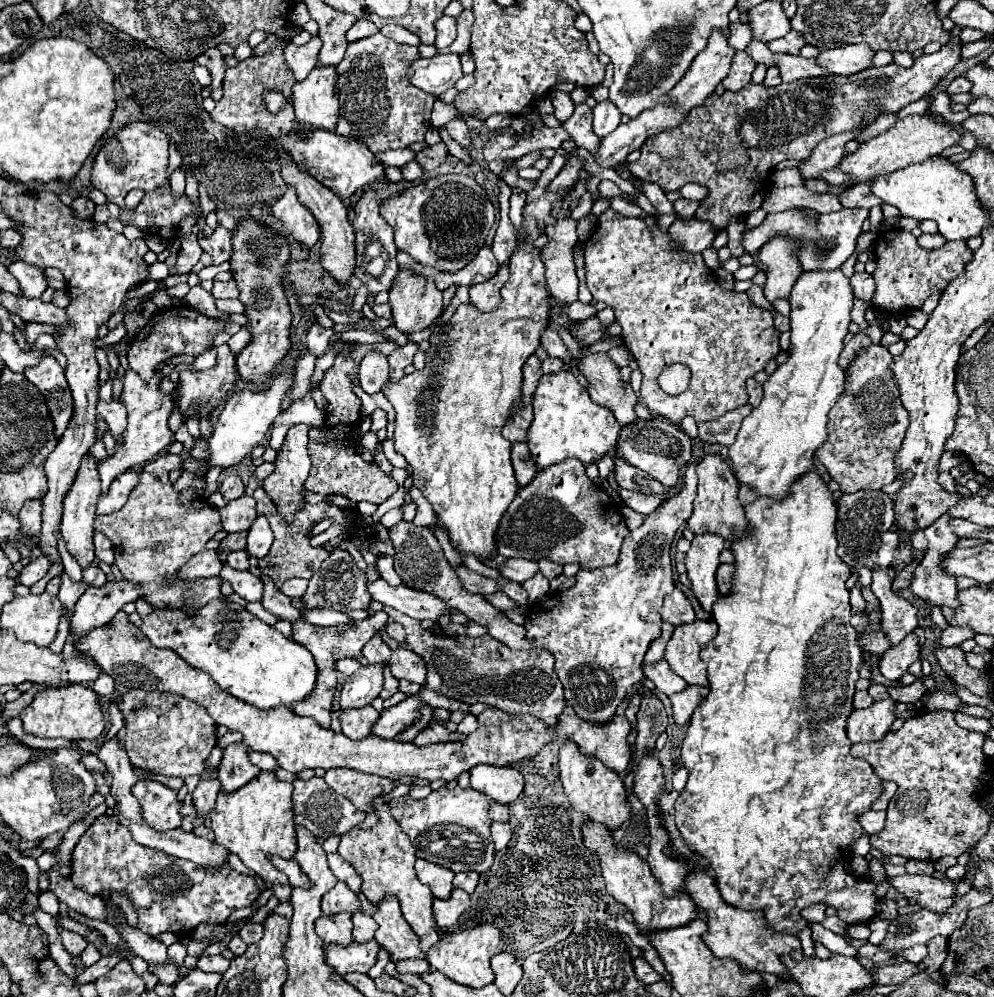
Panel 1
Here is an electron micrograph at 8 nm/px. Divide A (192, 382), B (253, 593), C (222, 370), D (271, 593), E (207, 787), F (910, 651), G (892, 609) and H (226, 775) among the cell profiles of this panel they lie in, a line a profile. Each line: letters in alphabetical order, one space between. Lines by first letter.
A C
B
D
E
F
G
H

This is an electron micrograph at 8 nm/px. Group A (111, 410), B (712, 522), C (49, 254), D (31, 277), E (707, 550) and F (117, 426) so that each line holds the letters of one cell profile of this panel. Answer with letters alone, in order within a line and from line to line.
A F
B
C
D
E

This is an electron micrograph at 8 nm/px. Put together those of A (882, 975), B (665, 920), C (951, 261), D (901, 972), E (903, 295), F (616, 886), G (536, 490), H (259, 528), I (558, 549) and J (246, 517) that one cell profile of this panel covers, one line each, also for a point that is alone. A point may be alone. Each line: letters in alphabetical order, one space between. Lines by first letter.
A D
B F
C E
G I
H
J

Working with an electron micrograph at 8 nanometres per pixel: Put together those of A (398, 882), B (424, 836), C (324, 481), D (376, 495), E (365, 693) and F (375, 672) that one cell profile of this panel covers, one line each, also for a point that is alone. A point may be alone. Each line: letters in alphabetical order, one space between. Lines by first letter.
A
B
C D
E F

